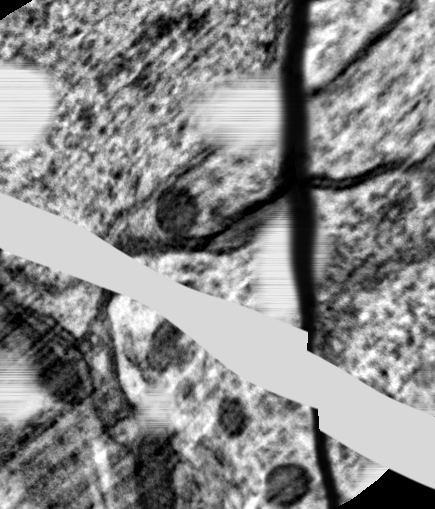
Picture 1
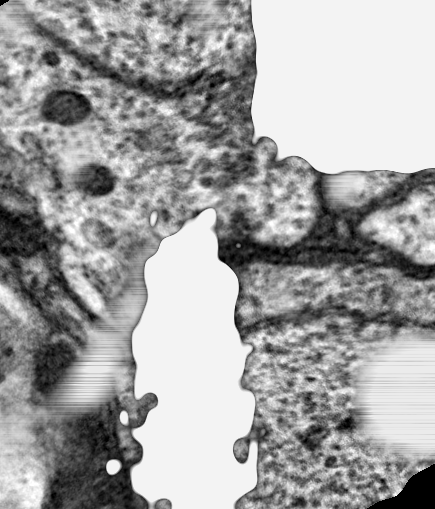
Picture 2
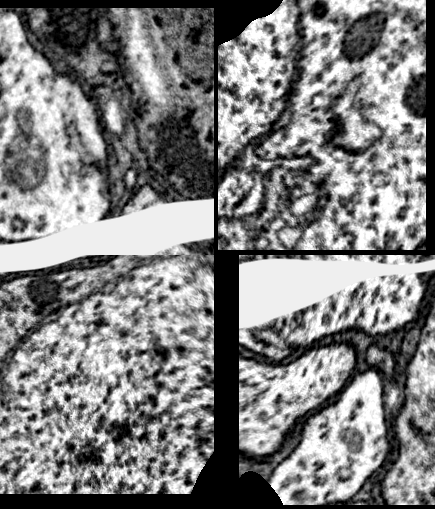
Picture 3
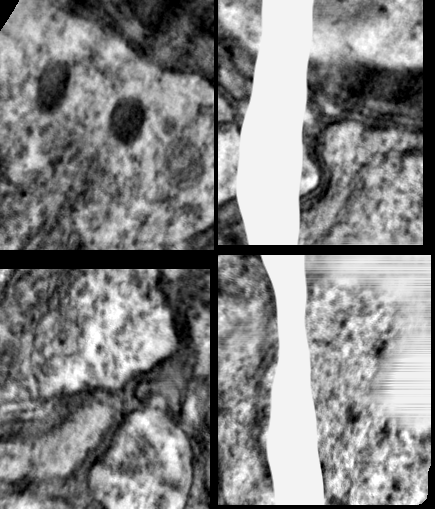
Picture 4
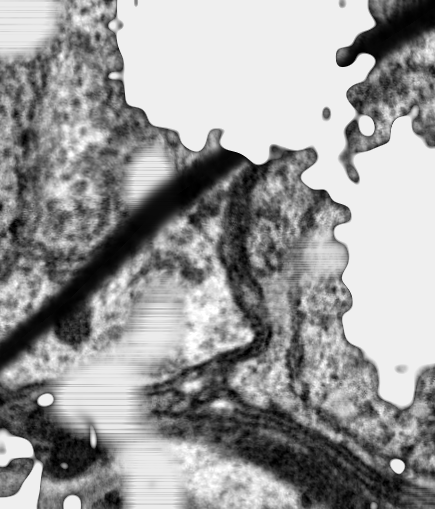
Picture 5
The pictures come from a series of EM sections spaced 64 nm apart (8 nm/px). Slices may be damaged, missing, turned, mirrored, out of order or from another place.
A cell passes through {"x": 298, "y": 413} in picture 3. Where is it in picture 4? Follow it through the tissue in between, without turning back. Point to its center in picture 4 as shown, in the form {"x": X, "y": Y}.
{"x": 56, "y": 454}

